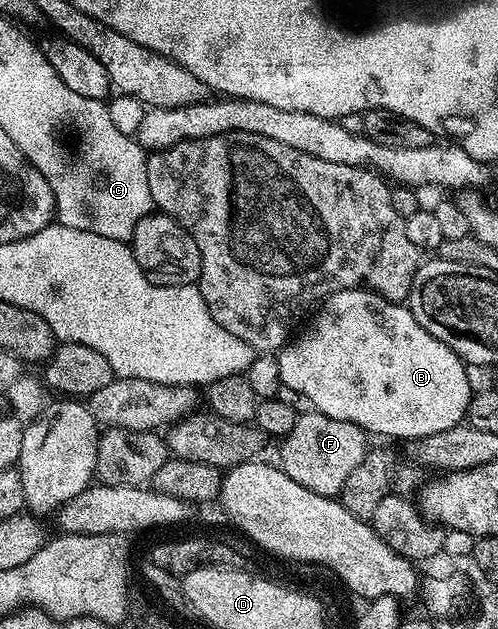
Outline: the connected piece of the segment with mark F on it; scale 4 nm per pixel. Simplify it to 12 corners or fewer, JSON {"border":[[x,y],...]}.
{"border":[[314,409],[278,444],[297,485],[338,496],[368,432]]}

